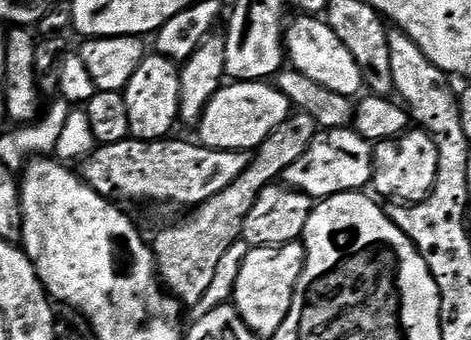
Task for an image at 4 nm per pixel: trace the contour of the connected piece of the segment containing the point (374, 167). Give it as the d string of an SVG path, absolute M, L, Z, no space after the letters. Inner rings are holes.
M411 128L397 138L374 143L371 151L371 186L380 199L391 198L387 200L395 204L425 200L431 195L438 175L439 143L425 131Z

